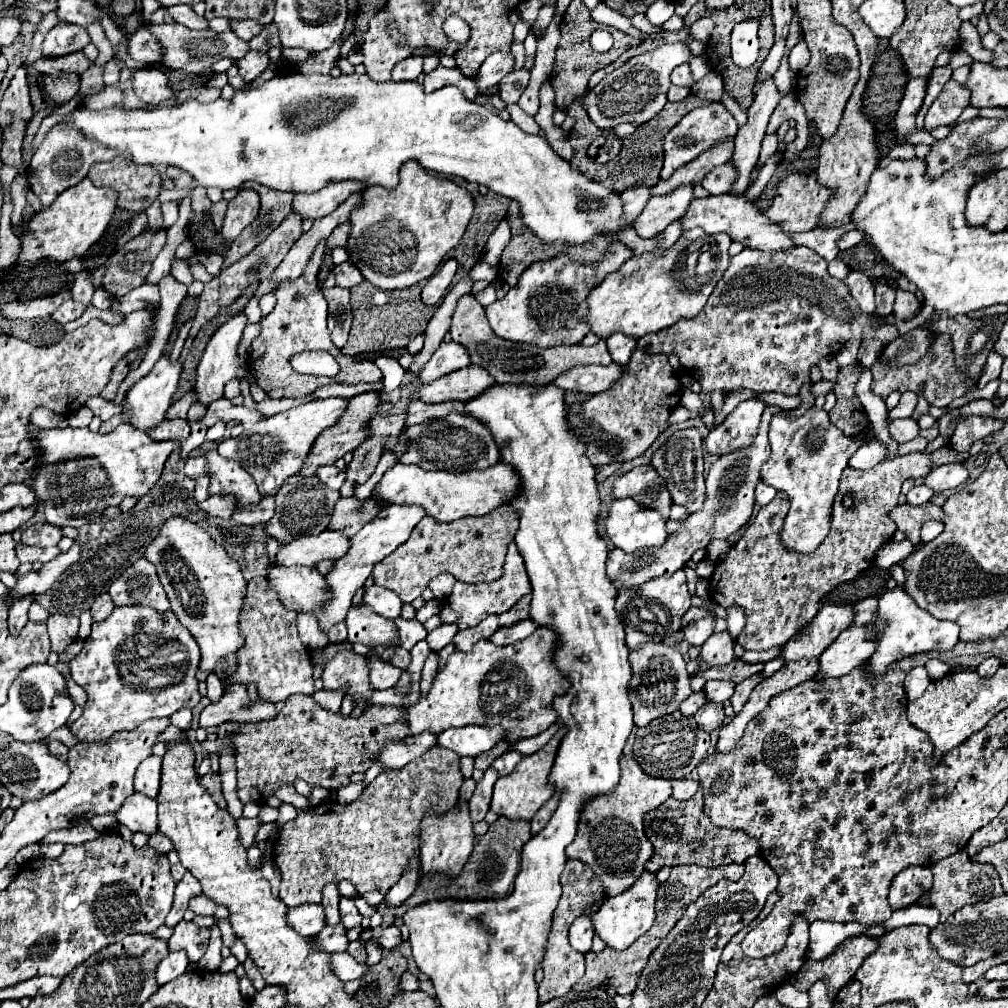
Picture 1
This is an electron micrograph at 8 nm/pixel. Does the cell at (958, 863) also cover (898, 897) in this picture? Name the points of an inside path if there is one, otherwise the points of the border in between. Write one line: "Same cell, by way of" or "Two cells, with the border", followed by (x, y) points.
Two cells, with the border (928, 893), (928, 891), (932, 888), (933, 885), (933, 873), (931, 872), (930, 867)

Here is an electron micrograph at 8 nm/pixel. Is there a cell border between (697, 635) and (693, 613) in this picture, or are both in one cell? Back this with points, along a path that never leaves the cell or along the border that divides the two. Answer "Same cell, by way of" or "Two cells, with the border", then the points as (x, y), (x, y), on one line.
Two cells, with the border (682, 626), (686, 626), (689, 622), (702, 620), (703, 618), (713, 617)

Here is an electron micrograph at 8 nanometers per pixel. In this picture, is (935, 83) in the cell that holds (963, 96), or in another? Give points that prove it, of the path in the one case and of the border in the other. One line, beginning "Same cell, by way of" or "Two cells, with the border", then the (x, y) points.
Two cells, with the border (922, 125), (929, 106), (937, 99), (943, 86), (952, 78)

